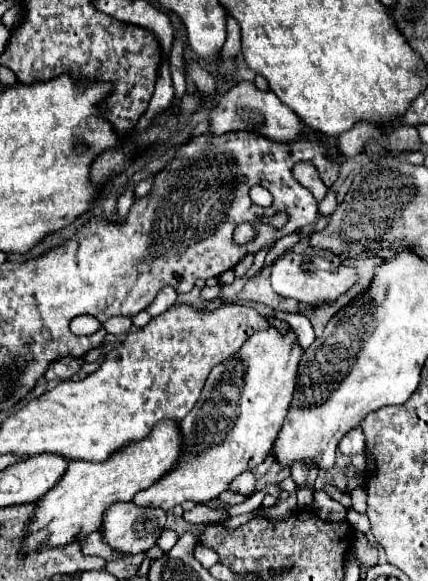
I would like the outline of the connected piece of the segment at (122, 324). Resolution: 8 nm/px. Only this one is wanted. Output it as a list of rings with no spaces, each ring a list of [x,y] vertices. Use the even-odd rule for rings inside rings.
[[[111,318],[107,320],[107,324],[103,324],[103,328],[109,332],[109,334],[125,334],[131,330],[131,320],[129,318]]]

